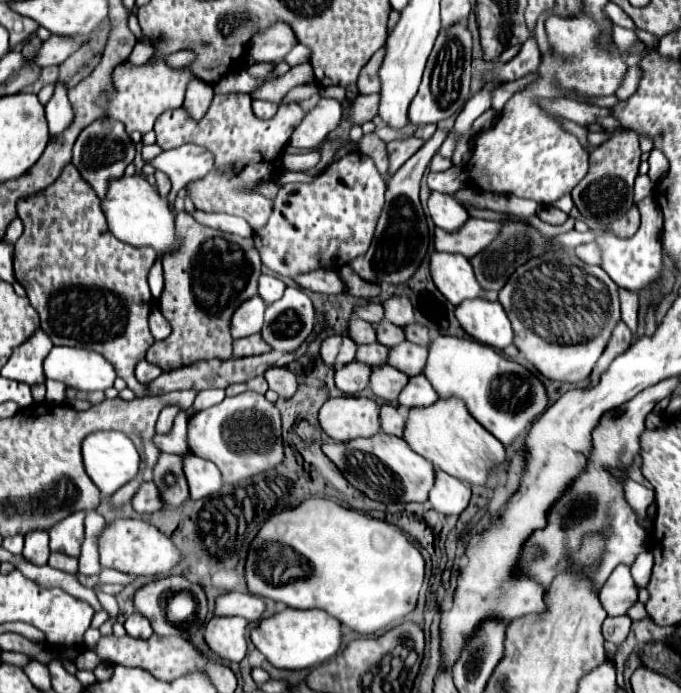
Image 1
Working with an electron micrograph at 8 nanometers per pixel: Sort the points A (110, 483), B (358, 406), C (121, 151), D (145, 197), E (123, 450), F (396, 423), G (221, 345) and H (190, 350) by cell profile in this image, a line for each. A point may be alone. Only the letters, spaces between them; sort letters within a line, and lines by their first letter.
A E
B
C
D
F
G H

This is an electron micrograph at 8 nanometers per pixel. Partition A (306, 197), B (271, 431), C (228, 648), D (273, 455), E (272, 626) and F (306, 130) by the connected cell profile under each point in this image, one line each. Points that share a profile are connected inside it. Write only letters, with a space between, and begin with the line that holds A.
A
B D
C
E
F

